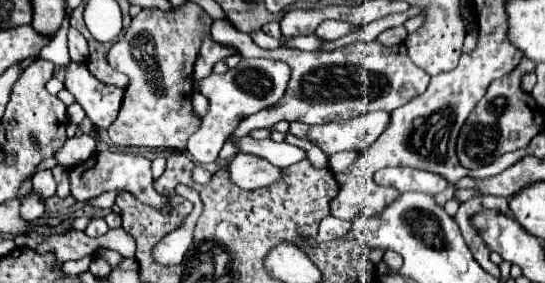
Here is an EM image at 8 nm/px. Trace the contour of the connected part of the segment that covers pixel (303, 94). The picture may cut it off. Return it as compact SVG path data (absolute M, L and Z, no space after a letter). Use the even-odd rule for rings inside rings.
M215 21L211 27L211 37L221 43L235 47L245 58L281 59L289 63L293 69L287 91L275 105L255 113L253 117L245 117L241 125L233 131L233 137L241 139L249 135L253 129L271 129L279 121L301 121L307 125L321 125L331 121L347 121L367 111L393 111L413 97L421 95L429 85L429 75L409 61L405 45L385 47L379 41L371 43L355 43L331 53L325 51L297 51L297 49L259 49L245 33L237 31L227 21Z

